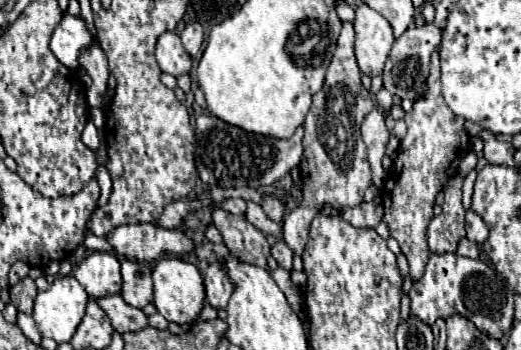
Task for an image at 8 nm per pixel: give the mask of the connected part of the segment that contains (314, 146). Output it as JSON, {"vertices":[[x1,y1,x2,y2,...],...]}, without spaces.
{"vertices":[[343,22,341,35,337,39,337,49,327,69,327,77,323,89,319,93,319,105,311,107,307,119,303,123,303,159,301,179,303,179,303,199,301,203,289,211,283,219,283,239,293,249,293,253,301,255,305,247,305,237,309,233,309,223,313,217,325,207,333,207,339,211,357,207,363,203,363,193,371,185,371,169,367,163,367,147,361,139,359,125,373,109,373,101,369,91,361,85,361,73,357,67,354,53,355,31,351,22]]}

